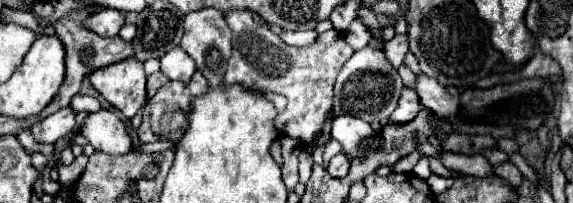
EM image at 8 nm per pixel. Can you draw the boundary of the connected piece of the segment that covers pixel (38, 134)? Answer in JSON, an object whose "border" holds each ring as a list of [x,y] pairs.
{"border":[[[67,107],[33,125],[31,135],[37,143],[55,143],[63,135],[67,135],[73,129],[73,125],[75,125],[75,111]]]}

